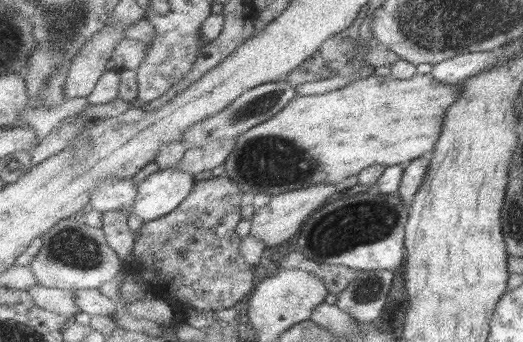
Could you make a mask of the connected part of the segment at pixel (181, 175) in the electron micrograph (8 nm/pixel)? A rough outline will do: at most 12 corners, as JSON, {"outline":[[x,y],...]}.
{"outline":[[173,167],[138,185],[132,214],[144,223],[186,201],[194,175]]}

